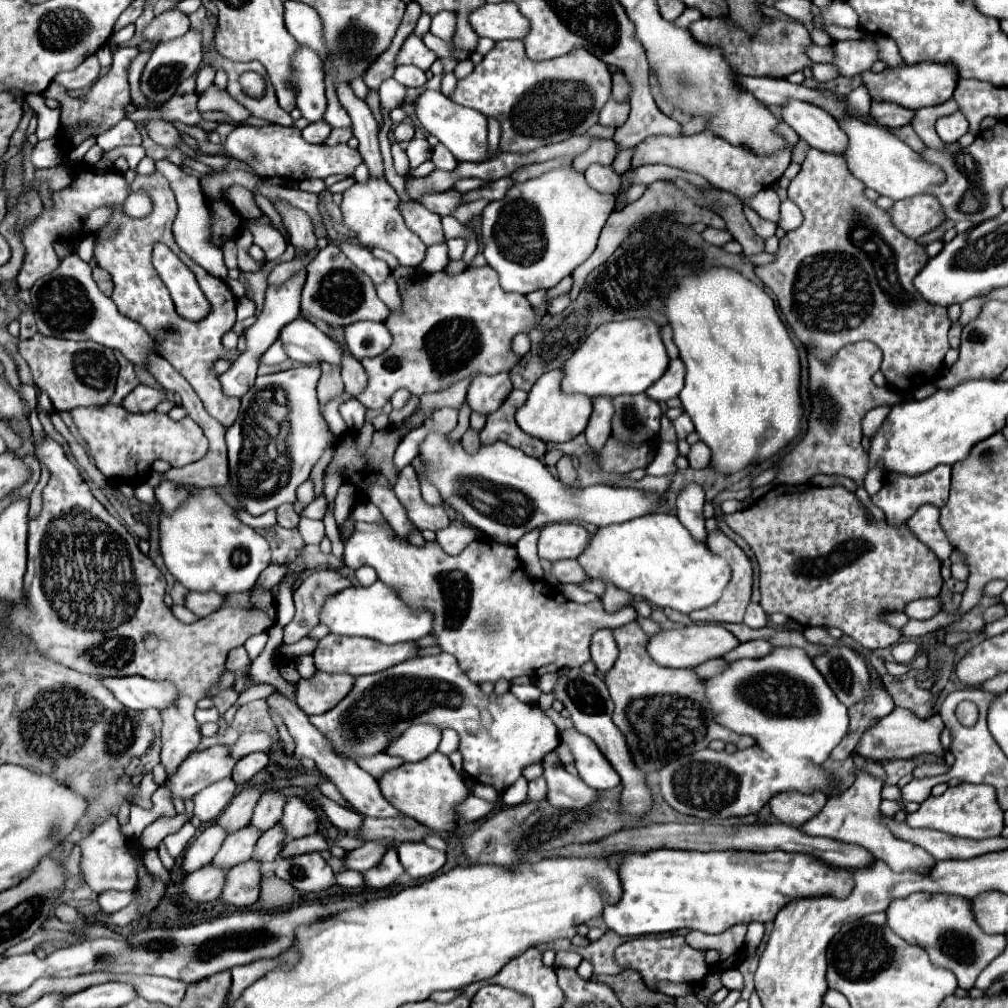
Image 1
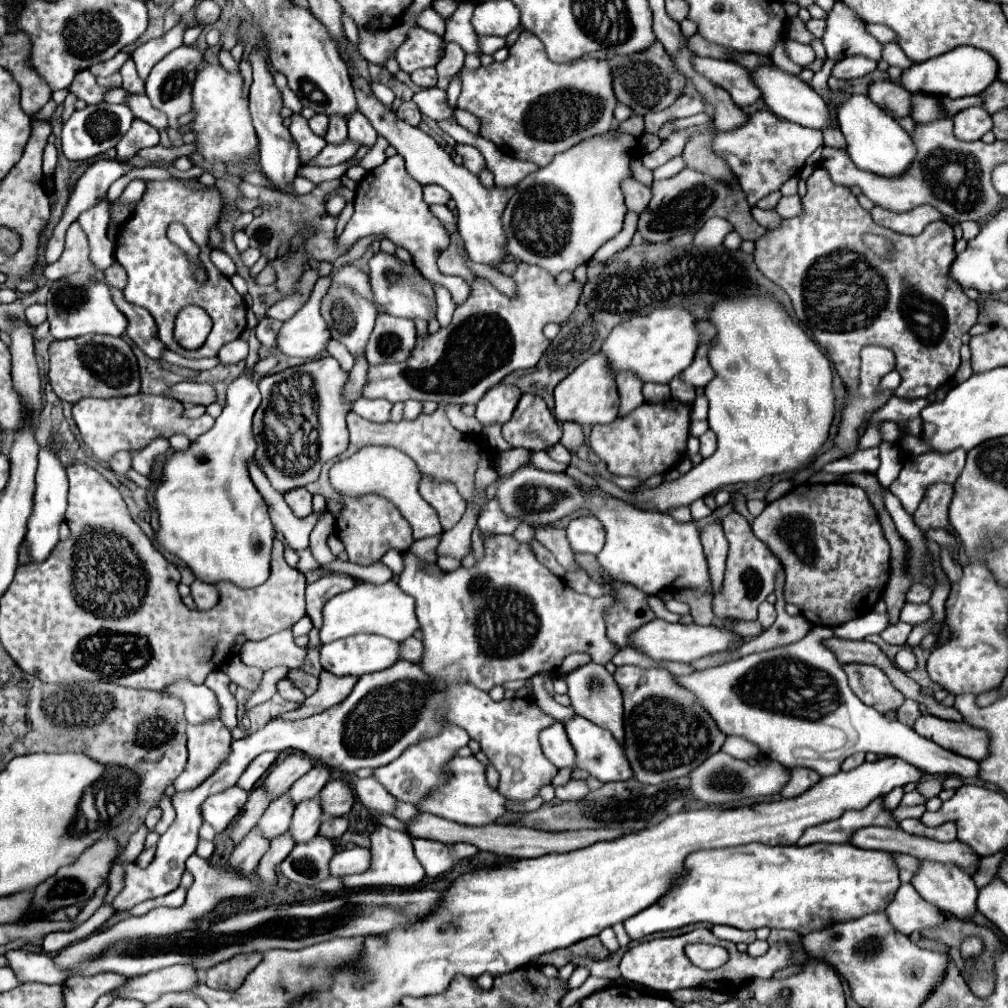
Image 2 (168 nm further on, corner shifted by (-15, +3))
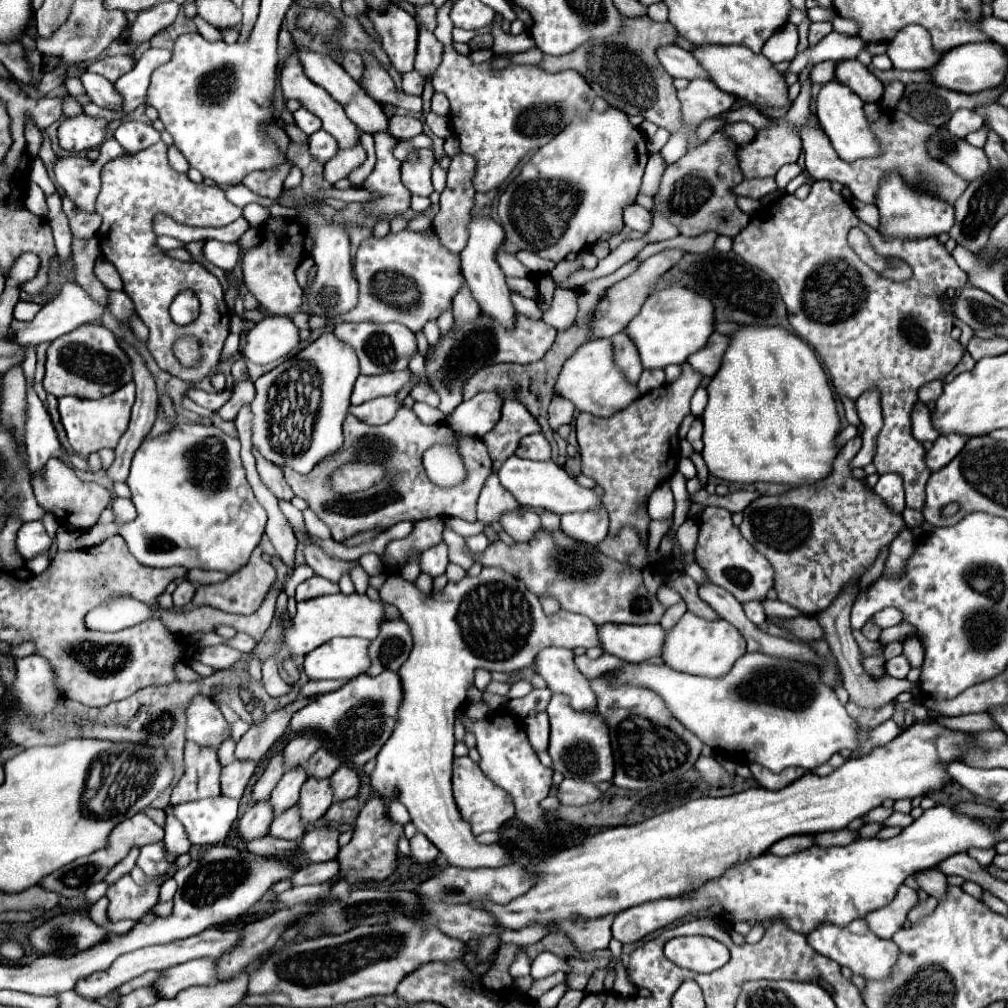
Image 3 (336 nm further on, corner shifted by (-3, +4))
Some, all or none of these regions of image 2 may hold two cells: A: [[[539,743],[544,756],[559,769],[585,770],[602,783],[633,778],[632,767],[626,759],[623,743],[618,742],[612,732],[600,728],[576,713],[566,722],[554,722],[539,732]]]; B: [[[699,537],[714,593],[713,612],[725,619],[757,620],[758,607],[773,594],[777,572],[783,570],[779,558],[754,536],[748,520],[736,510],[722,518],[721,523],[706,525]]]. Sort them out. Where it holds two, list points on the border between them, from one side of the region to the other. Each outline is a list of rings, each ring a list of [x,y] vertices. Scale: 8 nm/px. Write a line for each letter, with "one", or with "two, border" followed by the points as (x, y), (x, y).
A: two, border (563, 722), (567, 739), (574, 750), (574, 765), (576, 767)
B: two, border (721, 523), (720, 525), (728, 548), (722, 586), (714, 594)

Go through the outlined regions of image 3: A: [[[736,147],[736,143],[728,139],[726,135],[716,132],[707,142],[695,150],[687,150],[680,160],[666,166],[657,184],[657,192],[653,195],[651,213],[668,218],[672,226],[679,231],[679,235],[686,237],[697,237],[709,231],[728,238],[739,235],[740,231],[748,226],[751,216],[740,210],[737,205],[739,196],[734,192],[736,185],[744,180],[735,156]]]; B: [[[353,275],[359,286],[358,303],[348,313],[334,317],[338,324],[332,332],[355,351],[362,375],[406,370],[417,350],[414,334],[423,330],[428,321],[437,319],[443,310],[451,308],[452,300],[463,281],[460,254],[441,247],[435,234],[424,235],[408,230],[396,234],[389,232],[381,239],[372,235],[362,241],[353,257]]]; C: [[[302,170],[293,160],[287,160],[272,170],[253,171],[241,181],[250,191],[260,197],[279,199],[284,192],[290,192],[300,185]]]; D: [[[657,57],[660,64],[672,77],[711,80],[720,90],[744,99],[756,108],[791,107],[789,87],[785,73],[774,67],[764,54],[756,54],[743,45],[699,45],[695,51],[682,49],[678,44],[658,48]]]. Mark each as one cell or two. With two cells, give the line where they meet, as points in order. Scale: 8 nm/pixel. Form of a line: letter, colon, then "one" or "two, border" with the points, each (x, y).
A: one
B: two, border (338, 323), (362, 320), (394, 321), (400, 322), (414, 333)
C: two, border (295, 166), (289, 171), (282, 182), (282, 188), (285, 191)
D: two, border (692, 52), (691, 54), (703, 67), (709, 79)

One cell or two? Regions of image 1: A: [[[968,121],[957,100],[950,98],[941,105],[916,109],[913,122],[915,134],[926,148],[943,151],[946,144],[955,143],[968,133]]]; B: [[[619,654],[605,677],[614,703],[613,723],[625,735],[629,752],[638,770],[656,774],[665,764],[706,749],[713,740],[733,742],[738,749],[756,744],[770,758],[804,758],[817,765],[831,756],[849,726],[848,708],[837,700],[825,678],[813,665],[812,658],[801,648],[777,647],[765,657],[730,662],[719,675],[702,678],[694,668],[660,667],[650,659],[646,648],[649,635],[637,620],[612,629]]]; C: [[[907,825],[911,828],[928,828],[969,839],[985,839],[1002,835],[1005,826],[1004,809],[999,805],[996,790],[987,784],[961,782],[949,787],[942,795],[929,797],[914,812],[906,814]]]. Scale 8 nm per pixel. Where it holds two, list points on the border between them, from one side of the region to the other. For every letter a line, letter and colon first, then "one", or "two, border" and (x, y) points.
A: two, border (959, 110), (941, 116), (935, 122), (937, 135), (946, 143)
B: two, border (705, 680), (705, 697), (713, 718), (735, 732), (749, 734), (756, 743)
C: one

